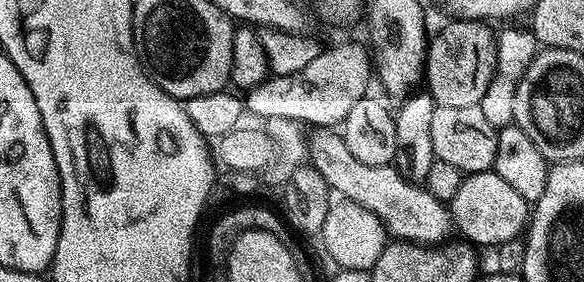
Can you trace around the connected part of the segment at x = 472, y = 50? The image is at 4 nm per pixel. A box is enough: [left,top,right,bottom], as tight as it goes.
[425,18,495,106]

